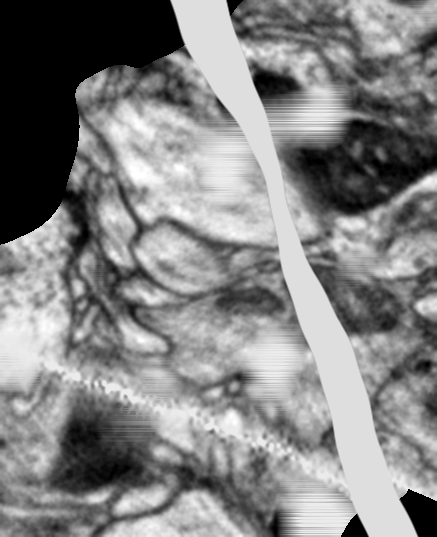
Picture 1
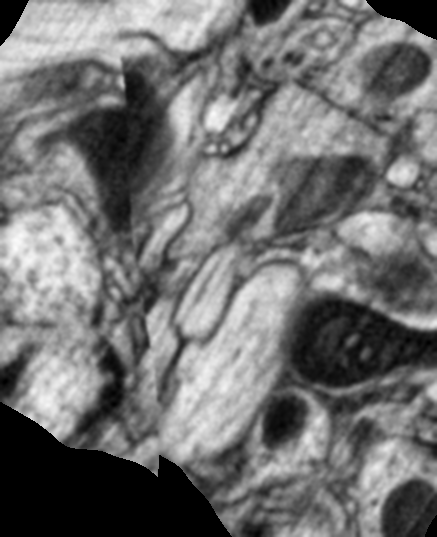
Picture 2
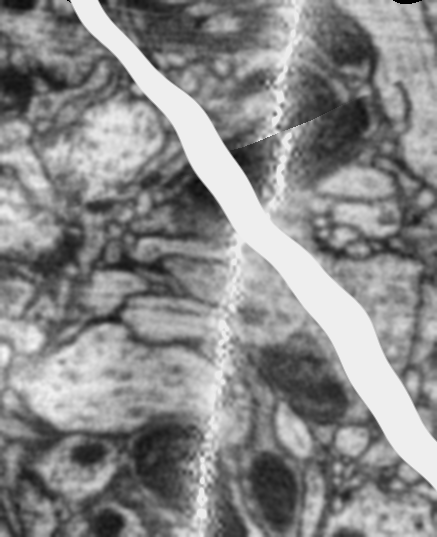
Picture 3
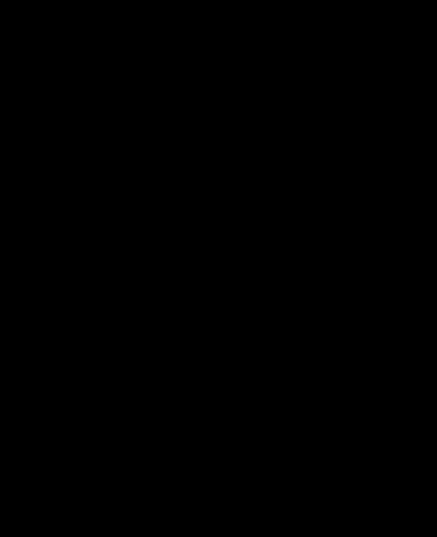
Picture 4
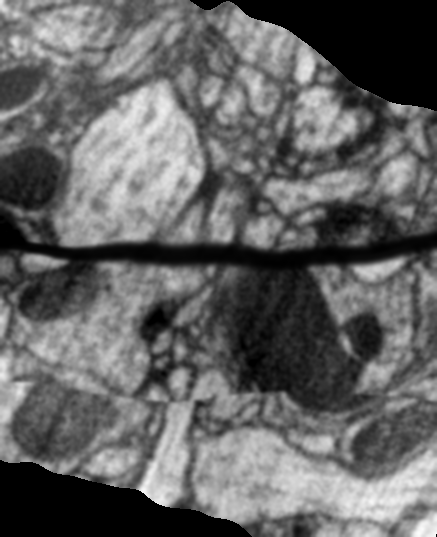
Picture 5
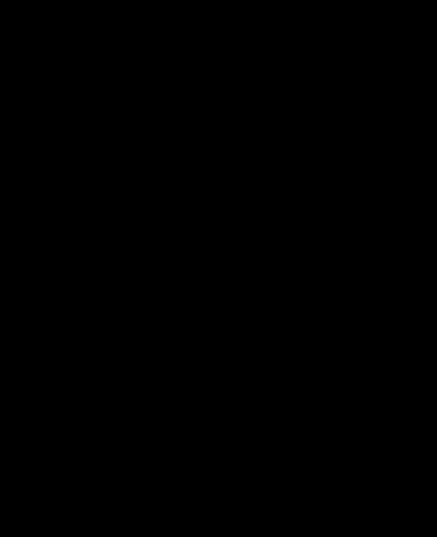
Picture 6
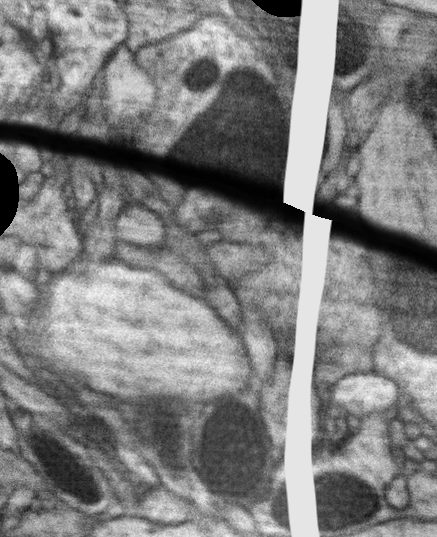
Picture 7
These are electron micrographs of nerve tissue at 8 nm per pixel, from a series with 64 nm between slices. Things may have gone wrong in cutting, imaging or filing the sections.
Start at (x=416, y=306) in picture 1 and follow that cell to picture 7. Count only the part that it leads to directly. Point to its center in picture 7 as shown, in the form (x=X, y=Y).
(x=365, y=396)

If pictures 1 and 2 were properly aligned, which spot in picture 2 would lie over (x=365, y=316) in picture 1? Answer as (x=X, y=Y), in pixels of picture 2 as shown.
(x=331, y=174)

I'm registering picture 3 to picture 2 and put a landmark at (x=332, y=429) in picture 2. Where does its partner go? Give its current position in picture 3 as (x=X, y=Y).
(x=99, y=500)

